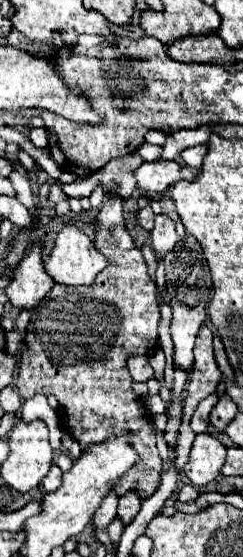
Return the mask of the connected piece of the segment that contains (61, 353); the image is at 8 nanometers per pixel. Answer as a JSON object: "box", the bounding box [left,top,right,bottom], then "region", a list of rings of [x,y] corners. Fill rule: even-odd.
{"box":[16,194,162,500],"region":[[[112,194],[110,200],[104,202],[100,214],[96,216],[96,238],[94,246],[106,256],[108,266],[96,276],[90,286],[62,286],[56,284],[48,296],[32,310],[32,318],[26,332],[26,342],[22,346],[22,360],[18,364],[18,380],[16,388],[22,398],[32,398],[34,394],[52,394],[58,400],[64,428],[72,434],[72,438],[80,444],[82,450],[88,450],[90,444],[104,442],[112,434],[132,434],[132,448],[140,456],[140,462],[126,472],[112,492],[124,496],[128,492],[136,492],[140,500],[150,498],[160,486],[162,460],[156,448],[156,428],[150,424],[152,414],[144,408],[144,400],[134,394],[132,378],[128,374],[126,360],[128,356],[150,356],[158,350],[158,322],[160,308],[156,300],[156,286],[148,274],[142,252],[134,246],[132,236],[126,230],[126,220],[122,214],[122,198]]]}

